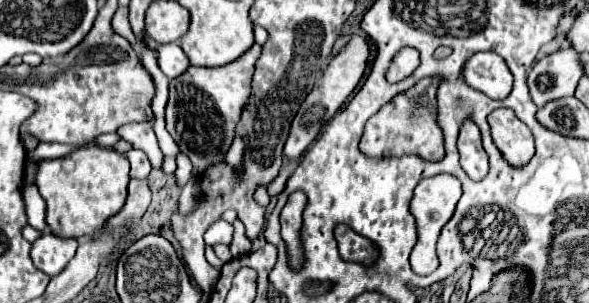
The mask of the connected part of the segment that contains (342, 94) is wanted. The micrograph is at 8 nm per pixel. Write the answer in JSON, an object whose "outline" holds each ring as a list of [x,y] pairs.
{"outline":[[[354,35],[344,49],[330,61],[330,65],[324,69],[322,75],[322,85],[318,89],[314,89],[304,103],[300,105],[300,111],[296,113],[294,121],[292,121],[292,129],[290,129],[290,137],[286,141],[284,153],[288,159],[300,159],[300,155],[306,151],[306,147],[320,135],[322,127],[334,117],[334,113],[344,105],[344,101],[348,99],[348,95],[356,89],[356,85],[360,83],[366,65],[368,65],[368,57],[370,57],[370,45],[368,39],[362,35]]]}

